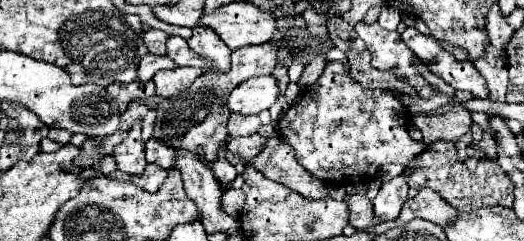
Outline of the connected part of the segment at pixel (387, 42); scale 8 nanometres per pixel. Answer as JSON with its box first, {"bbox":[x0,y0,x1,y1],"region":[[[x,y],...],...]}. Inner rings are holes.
{"bbox":[355,20,433,98],"region":[[[363,20],[355,24],[355,32],[367,44],[373,68],[391,70],[393,74],[409,80],[413,88],[423,90],[423,98],[429,98],[433,94],[433,88],[411,64],[415,54],[407,48],[407,44],[401,40],[397,32],[387,32],[379,24],[367,24]]]}

